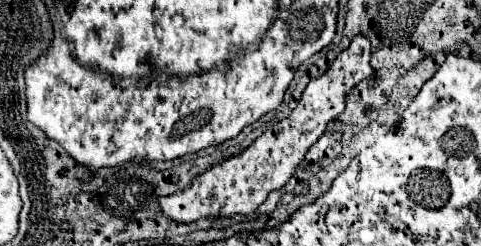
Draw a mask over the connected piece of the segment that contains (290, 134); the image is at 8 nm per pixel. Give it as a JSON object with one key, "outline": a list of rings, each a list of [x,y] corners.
{"outline":[[[359,33],[353,37],[351,45],[337,55],[337,59],[329,65],[329,69],[323,75],[309,81],[309,85],[301,95],[299,105],[295,107],[295,111],[291,111],[287,119],[269,127],[243,153],[229,157],[213,165],[209,171],[193,177],[191,187],[167,197],[159,197],[159,209],[179,225],[197,223],[199,219],[207,217],[219,219],[237,213],[253,215],[271,191],[283,189],[289,183],[299,163],[305,159],[309,147],[315,145],[319,137],[325,133],[329,121],[337,119],[345,111],[347,95],[351,93],[351,89],[363,79],[373,75],[373,67],[369,61],[371,61],[371,41],[369,37]]]}

